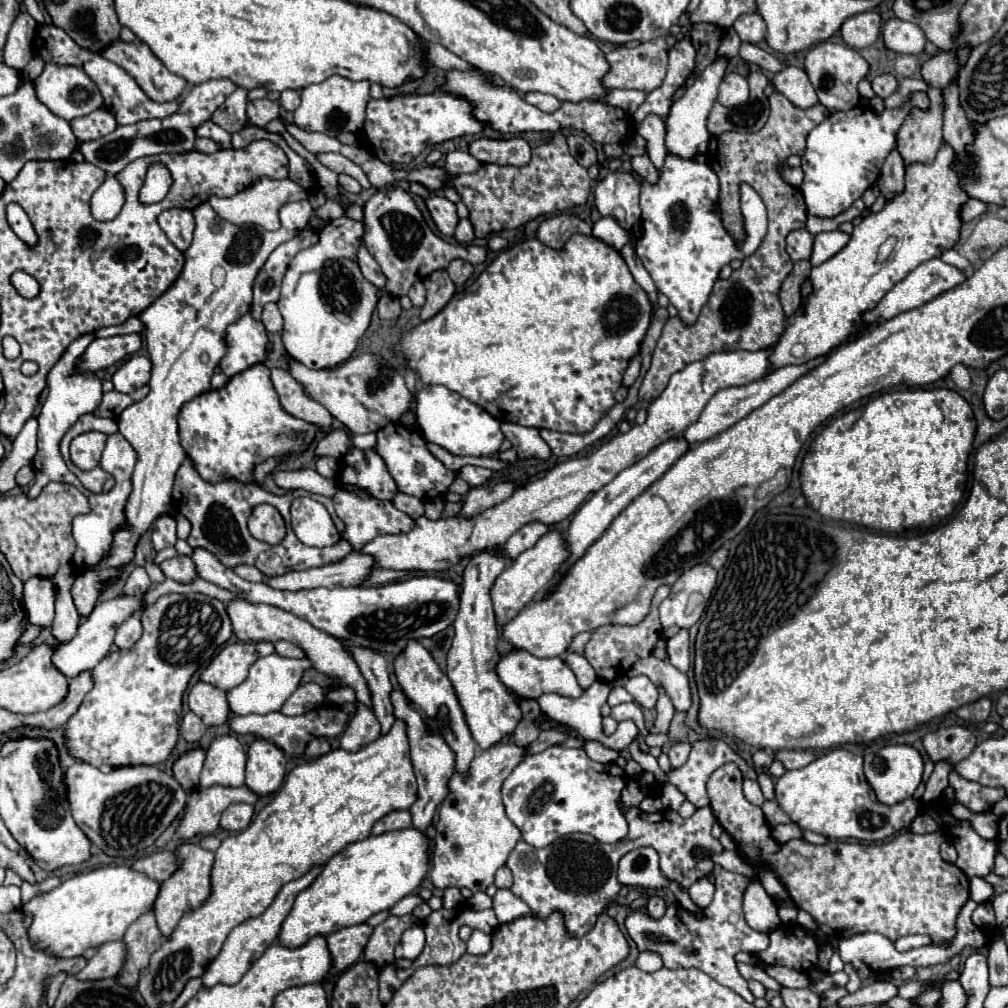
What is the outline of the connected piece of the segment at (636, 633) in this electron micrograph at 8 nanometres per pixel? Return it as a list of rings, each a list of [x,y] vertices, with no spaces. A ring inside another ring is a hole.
[[[666,585],[656,589],[654,599],[652,599],[652,611],[642,623],[632,625],[632,627],[628,627],[628,625],[602,625],[592,633],[592,639],[586,643],[584,657],[590,661],[590,665],[594,667],[600,681],[606,683],[606,679],[610,681],[610,679],[616,679],[616,677],[624,677],[634,661],[650,655],[654,643],[662,635],[662,625],[660,625],[660,619],[658,619],[658,605],[660,605],[662,599],[668,597],[668,593],[670,593],[670,589]]]

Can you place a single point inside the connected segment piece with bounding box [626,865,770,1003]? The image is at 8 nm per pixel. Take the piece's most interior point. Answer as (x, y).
(709, 944)

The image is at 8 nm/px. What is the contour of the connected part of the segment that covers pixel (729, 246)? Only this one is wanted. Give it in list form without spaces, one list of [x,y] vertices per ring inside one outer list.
[[[668,153],[656,183],[642,181],[642,237],[636,241],[636,255],[650,273],[654,285],[678,309],[684,325],[694,325],[702,305],[706,305],[710,289],[718,279],[722,265],[732,259],[752,255],[766,235],[766,207],[760,195],[748,185],[740,185],[740,205],[744,215],[746,239],[738,247],[724,231],[720,215],[716,213],[718,177],[706,165],[692,159],[682,159]]]

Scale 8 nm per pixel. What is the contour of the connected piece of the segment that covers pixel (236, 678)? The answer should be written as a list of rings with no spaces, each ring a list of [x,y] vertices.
[[[232,643],[226,645],[216,659],[204,669],[204,673],[200,675],[202,681],[212,683],[224,691],[230,691],[232,687],[240,685],[246,675],[250,665],[264,655],[274,653],[274,645],[272,643]]]

